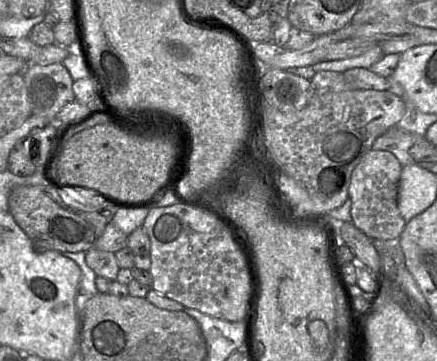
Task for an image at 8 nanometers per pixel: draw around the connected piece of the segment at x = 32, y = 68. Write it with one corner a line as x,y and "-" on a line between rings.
62,63
28,64
22,74
32,115
54,118
68,103
75,101
74,80

